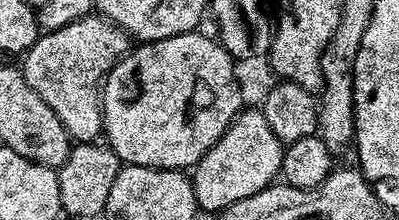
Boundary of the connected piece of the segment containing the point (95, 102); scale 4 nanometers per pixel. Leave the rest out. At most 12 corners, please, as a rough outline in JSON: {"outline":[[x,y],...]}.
{"outline":[[107,17],[41,32],[22,72],[73,142],[104,128],[129,49]]}

